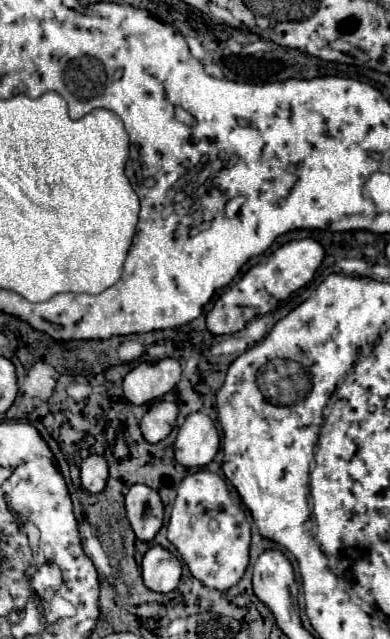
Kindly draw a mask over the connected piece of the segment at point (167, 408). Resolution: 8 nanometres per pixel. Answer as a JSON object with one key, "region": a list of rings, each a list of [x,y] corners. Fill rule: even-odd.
{"region":[[[161,400],[161,402],[151,404],[149,412],[141,420],[143,438],[151,444],[161,442],[163,438],[167,438],[171,434],[173,426],[175,426],[177,414],[179,414],[179,408],[177,408],[175,402]]]}

